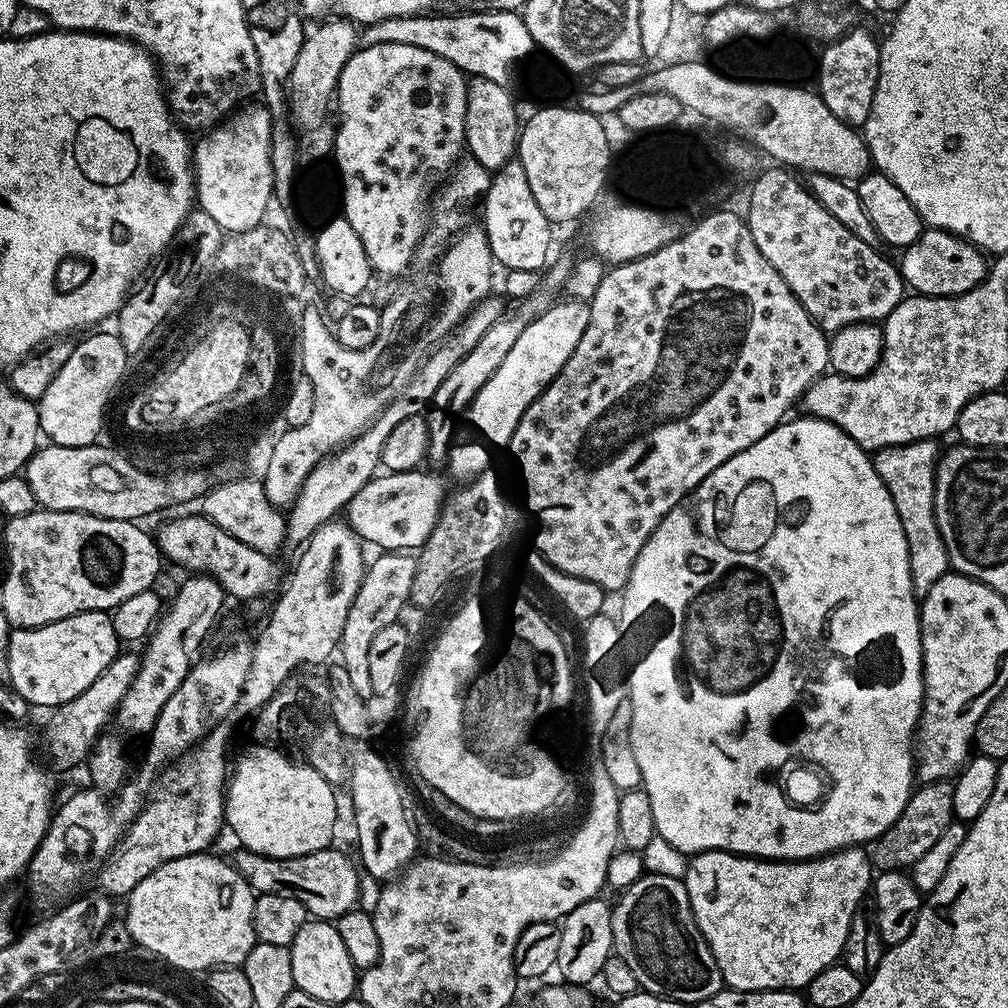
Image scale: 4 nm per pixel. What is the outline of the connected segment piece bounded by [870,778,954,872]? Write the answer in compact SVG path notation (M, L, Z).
M941 778L921 783L913 791L902 814L898 814L894 826L890 826L884 831L871 849L870 859L880 872L910 870L914 866L914 862L918 862L918 858L922 858L922 854L928 853L934 847L934 842L938 842L939 836L942 835L942 830L946 830L946 826L954 823L952 785L951 779Z

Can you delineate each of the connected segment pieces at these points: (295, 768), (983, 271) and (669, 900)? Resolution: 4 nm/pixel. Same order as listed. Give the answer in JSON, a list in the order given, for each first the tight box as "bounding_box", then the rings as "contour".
[{"bounding_box":[224,748,336,858],"contour":[[[252,748],[240,761],[235,761],[230,772],[230,779],[226,785],[226,795],[224,797],[224,823],[234,835],[240,839],[240,848],[248,848],[251,852],[257,852],[263,856],[273,856],[274,858],[294,858],[295,856],[305,856],[311,852],[317,852],[329,847],[333,843],[332,835],[336,832],[336,796],[333,785],[326,782],[326,778],[312,767],[311,763],[295,760],[292,756],[287,756],[280,748]]]},{"bounding_box":[898,227,990,296],"contour":[[[925,227],[920,237],[910,247],[903,249],[901,256],[904,257],[898,260],[900,277],[913,293],[921,296],[961,296],[963,292],[974,290],[974,286],[983,282],[990,267],[985,253],[976,245],[964,239],[963,236],[955,236],[952,232],[942,231],[941,228]]]},{"bounding_box":[612,874,725,1006],"contour":[[[643,874],[632,885],[624,888],[619,896],[620,901],[617,904],[615,902],[612,908],[614,952],[627,962],[630,970],[634,970],[634,978],[643,991],[694,1006],[702,1002],[702,998],[710,998],[710,994],[718,994],[725,987],[718,962],[696,925],[683,880]]]}]

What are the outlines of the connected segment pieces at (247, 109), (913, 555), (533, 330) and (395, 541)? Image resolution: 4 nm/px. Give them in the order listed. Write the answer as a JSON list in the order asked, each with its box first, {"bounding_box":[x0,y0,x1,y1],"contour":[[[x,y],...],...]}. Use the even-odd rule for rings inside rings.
[{"bounding_box":[192,102,274,234],"contour":[[[250,102],[231,113],[218,127],[207,131],[202,140],[193,145],[192,165],[196,202],[201,211],[218,222],[221,231],[228,234],[249,233],[261,225],[266,208],[274,193],[273,166],[269,160],[274,121],[271,111],[261,103]]]},{"bounding_box":[871,439,950,597],"contour":[[[935,439],[915,440],[912,444],[898,444],[894,448],[879,449],[871,457],[878,478],[890,490],[890,498],[894,498],[894,510],[898,510],[898,518],[902,522],[902,530],[906,534],[906,546],[910,554],[910,578],[917,597],[924,597],[950,570],[946,542],[938,530],[938,522],[934,512],[934,490],[936,489],[936,452]]]},{"bounding_box":[466,298,590,449],"contour":[[[560,298],[549,304],[546,311],[536,320],[532,320],[530,326],[526,326],[526,330],[522,330],[518,342],[514,342],[510,354],[506,354],[506,359],[502,361],[502,366],[498,366],[498,370],[494,370],[494,374],[486,382],[486,386],[482,386],[482,390],[478,390],[475,398],[468,403],[466,417],[468,416],[469,422],[480,431],[482,439],[489,440],[496,448],[503,449],[507,445],[522,414],[526,414],[526,410],[544,393],[548,384],[562,370],[562,366],[566,366],[570,354],[574,354],[574,346],[578,346],[578,342],[582,342],[586,322],[590,322],[590,310],[585,301],[575,298]]]},{"bounding_box":[346,470,446,550],"contour":[[[413,470],[376,474],[352,498],[346,507],[346,523],[361,541],[377,544],[380,550],[419,550],[430,538],[446,499],[446,487],[440,476]]]}]

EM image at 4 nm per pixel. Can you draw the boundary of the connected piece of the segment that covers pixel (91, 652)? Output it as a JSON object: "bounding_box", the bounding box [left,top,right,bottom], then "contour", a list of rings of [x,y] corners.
{"bounding_box":[8,612,122,710],"contour":[[[79,612],[70,618],[44,624],[41,628],[12,628],[8,646],[8,680],[13,690],[22,694],[30,706],[36,707],[37,704],[40,708],[53,710],[89,689],[114,662],[121,648],[122,641],[116,635],[108,612]]]}

